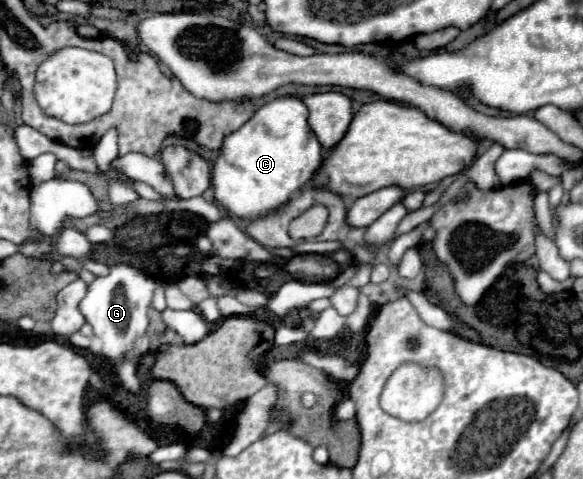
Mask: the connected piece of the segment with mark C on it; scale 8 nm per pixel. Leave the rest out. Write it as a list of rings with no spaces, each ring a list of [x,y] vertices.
[[[280,96],[260,106],[254,112],[252,120],[248,120],[248,124],[226,136],[222,144],[222,152],[212,168],[214,196],[222,202],[222,206],[228,212],[240,216],[242,220],[250,220],[266,210],[274,210],[282,206],[296,190],[304,188],[310,182],[312,174],[318,170],[320,162],[322,162],[322,146],[316,134],[308,126],[306,104],[298,96]]]

